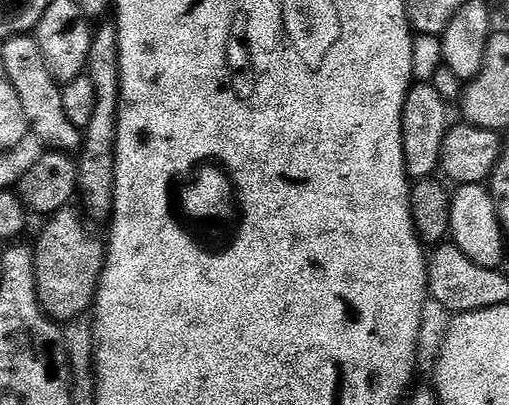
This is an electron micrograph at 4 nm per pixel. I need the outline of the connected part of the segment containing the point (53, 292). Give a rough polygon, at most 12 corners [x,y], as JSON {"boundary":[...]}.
{"boundary":[[74,208],[33,243],[36,292],[59,324],[98,295],[106,246]]}

